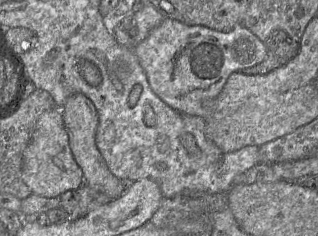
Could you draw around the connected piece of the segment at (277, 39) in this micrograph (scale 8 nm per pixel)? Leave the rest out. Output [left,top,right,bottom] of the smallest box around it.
[240,30,299,75]

